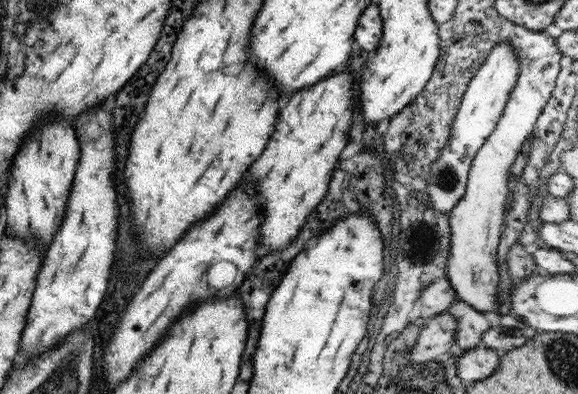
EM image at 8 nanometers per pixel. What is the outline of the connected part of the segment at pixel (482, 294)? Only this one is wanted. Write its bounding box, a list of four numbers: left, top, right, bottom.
[446,24,562,320]

